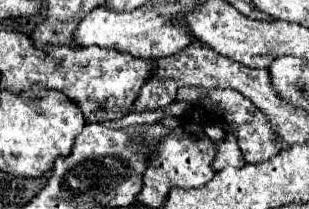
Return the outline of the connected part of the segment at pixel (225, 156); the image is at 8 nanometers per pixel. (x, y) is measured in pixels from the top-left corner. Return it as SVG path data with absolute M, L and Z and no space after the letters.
M226 133L222 141L214 141L214 149L216 149L216 159L212 161L212 169L218 173L226 167L244 167L246 161L240 153L240 147L236 143L236 137L234 133Z

